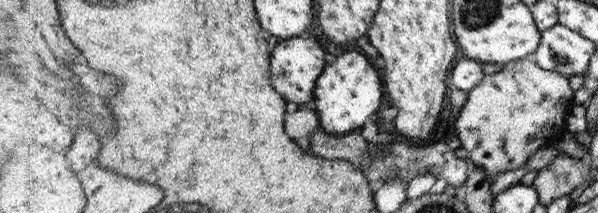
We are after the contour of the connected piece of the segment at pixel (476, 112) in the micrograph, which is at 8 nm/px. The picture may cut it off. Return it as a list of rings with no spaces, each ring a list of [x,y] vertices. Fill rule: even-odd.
[[[533,55],[519,61],[508,62],[501,71],[484,75],[482,81],[468,91],[465,104],[461,107],[455,121],[455,131],[467,152],[471,165],[478,166],[491,178],[498,172],[517,170],[524,166],[529,156],[539,149],[552,146],[566,132],[561,128],[565,124],[565,116],[571,112],[573,90],[569,80],[560,72],[545,70]]]

